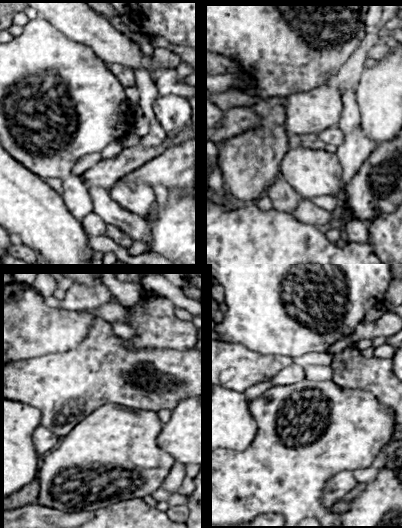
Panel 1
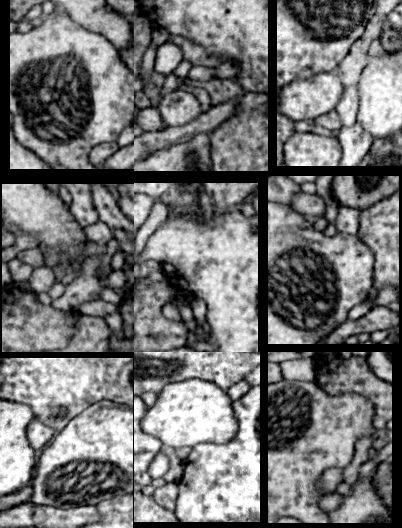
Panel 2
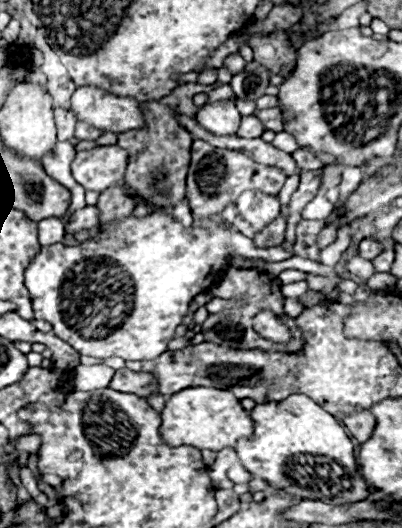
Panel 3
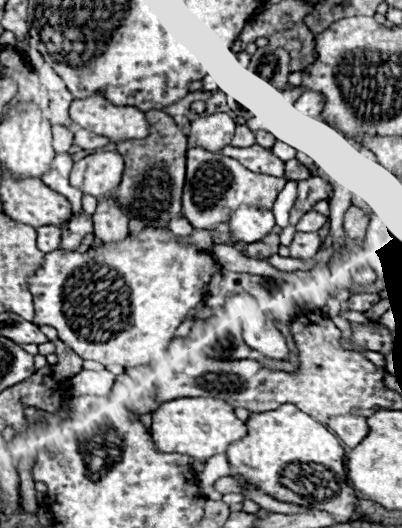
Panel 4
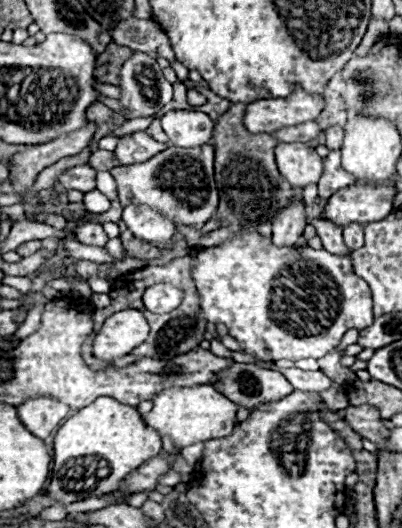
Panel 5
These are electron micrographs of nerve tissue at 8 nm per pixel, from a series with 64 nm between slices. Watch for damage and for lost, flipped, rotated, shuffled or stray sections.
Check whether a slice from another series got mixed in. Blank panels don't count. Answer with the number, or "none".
none

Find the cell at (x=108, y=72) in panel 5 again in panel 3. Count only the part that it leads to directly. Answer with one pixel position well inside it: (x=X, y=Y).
(x=273, y=52)

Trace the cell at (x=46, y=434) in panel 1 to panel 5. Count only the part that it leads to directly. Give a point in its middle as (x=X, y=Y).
(x=41, y=414)

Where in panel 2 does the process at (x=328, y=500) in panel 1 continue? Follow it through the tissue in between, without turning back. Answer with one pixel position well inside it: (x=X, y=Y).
(x=330, y=481)

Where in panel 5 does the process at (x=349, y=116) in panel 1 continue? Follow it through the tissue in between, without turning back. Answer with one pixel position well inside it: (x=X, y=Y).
(x=334, y=135)

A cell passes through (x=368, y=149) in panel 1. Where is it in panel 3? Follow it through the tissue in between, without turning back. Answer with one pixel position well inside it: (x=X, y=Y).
(x=57, y=163)

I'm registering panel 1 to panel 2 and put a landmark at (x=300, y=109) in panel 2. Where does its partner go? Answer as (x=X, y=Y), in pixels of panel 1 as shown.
(x=297, y=125)

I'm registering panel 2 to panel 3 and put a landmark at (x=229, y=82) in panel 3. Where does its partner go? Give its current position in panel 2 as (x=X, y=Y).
(x=172, y=76)

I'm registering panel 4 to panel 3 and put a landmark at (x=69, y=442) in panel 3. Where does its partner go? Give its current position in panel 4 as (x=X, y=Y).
(x=59, y=447)

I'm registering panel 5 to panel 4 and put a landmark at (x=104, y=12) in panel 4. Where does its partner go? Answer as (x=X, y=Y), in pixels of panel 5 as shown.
(x=292, y=3)

